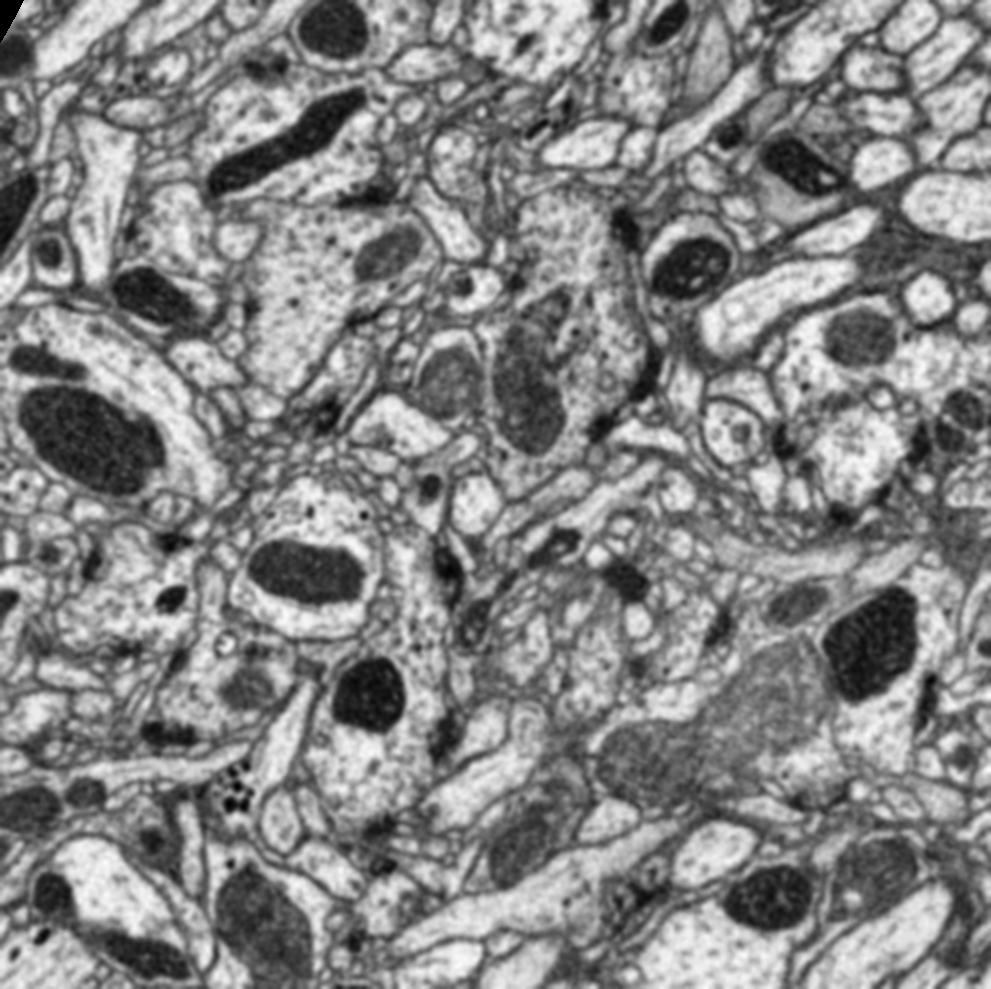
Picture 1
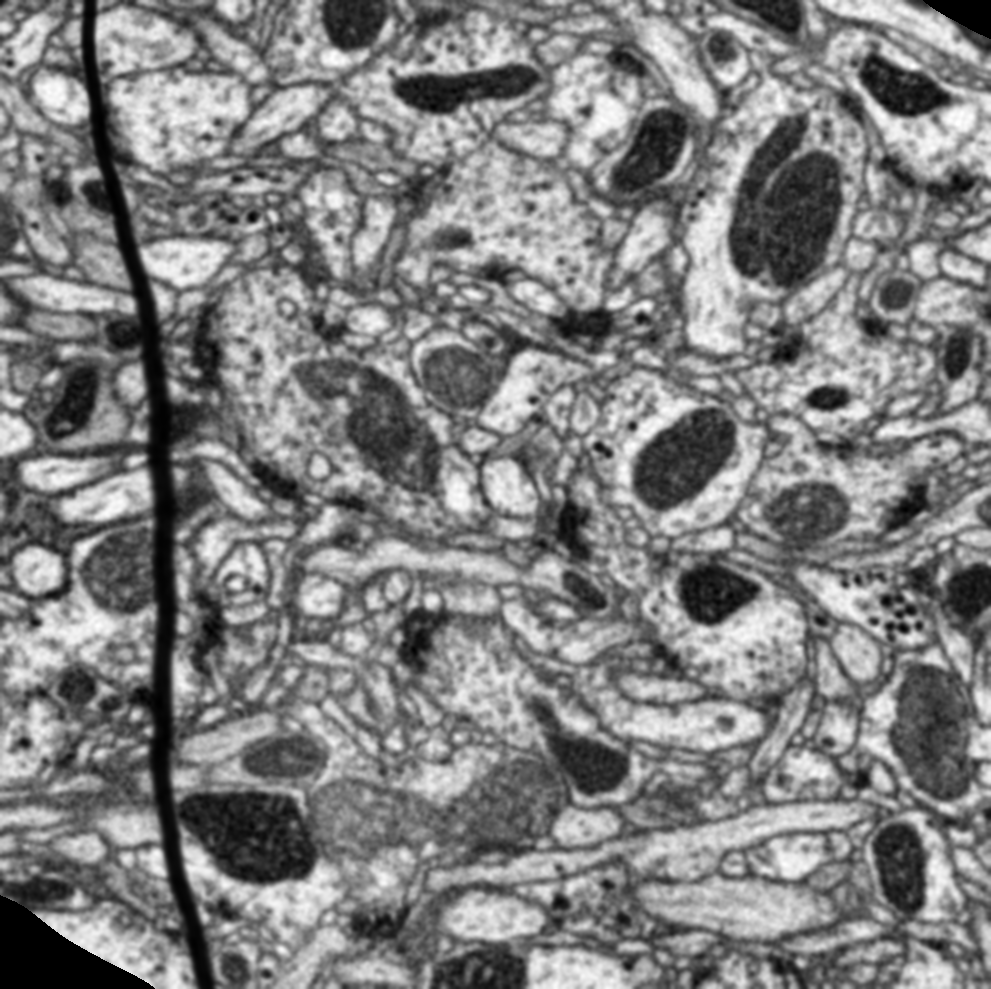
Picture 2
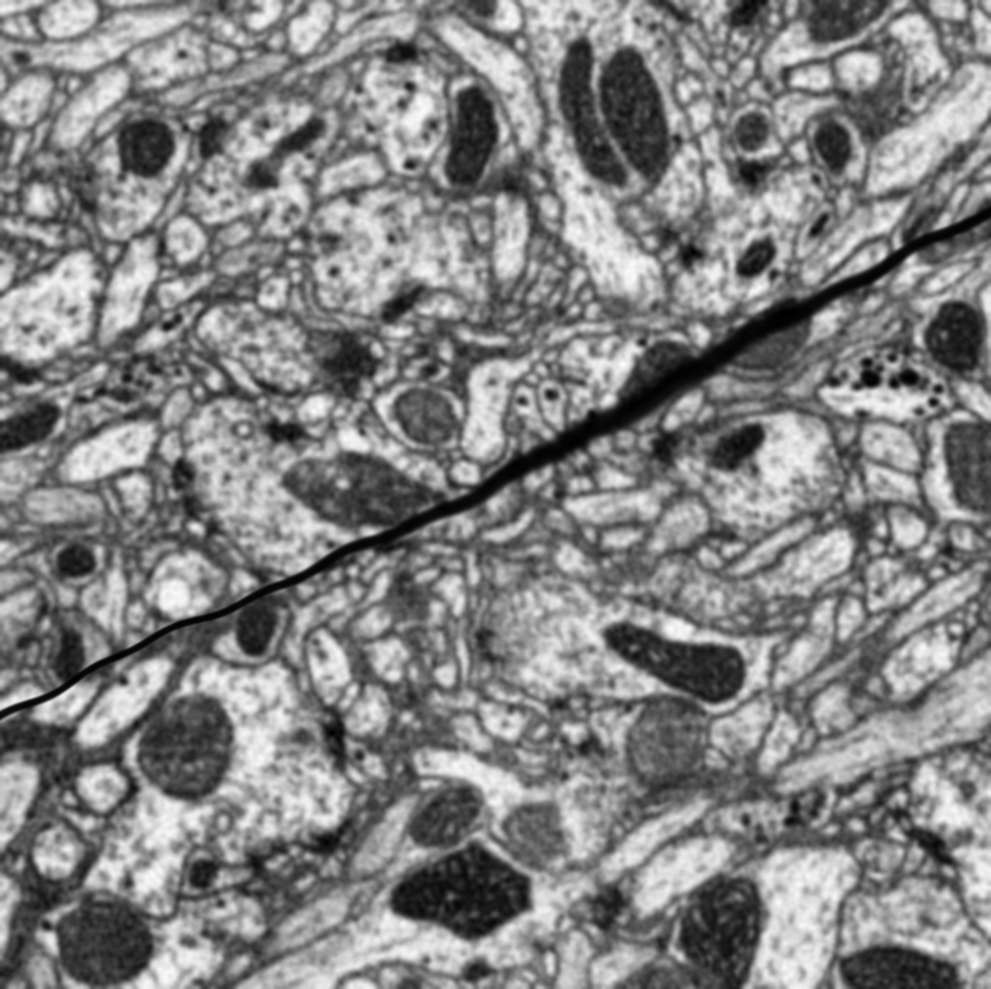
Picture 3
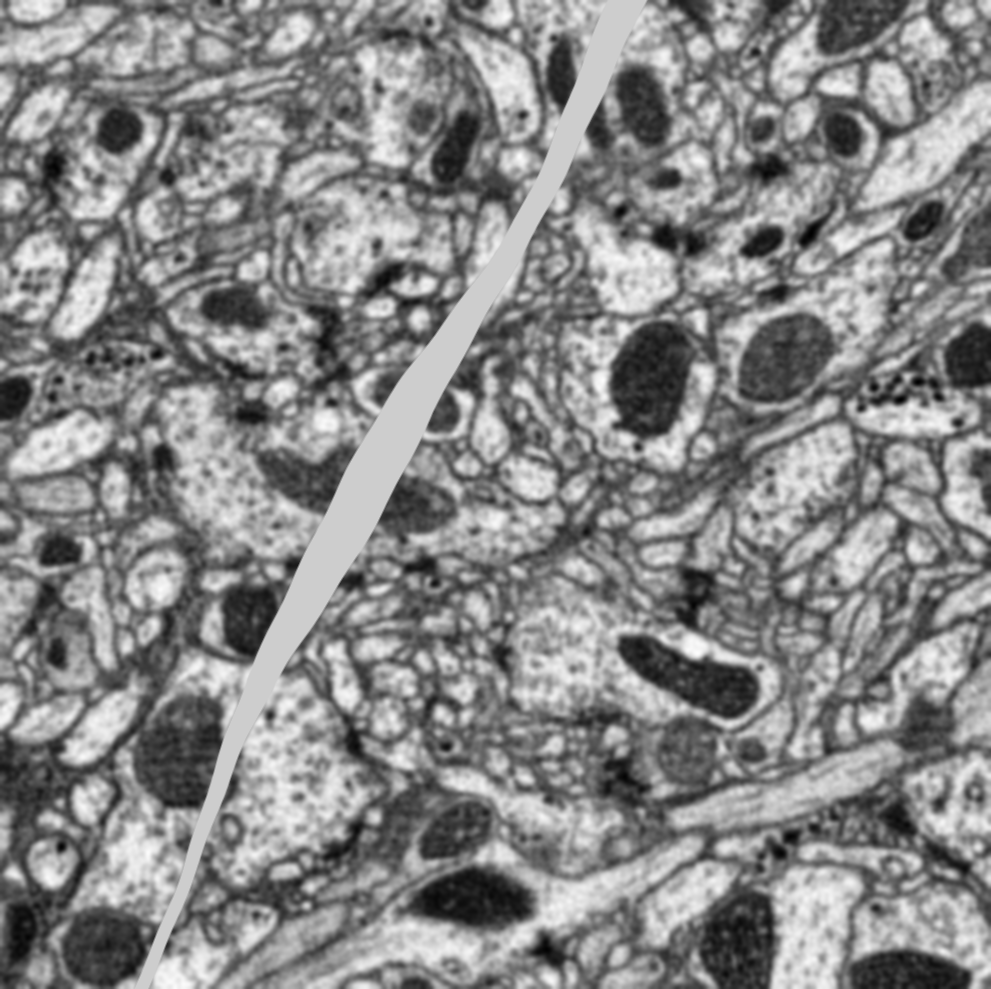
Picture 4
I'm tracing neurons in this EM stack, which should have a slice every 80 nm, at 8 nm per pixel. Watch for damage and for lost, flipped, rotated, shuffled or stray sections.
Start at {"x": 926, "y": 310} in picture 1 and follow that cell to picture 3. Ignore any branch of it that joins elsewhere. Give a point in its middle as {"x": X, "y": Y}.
{"x": 101, "y": 787}

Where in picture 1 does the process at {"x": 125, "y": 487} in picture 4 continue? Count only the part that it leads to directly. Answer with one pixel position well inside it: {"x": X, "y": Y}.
{"x": 636, "y": 148}

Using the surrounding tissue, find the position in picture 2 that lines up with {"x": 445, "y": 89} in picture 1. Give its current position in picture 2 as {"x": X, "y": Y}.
{"x": 297, "y": 133}

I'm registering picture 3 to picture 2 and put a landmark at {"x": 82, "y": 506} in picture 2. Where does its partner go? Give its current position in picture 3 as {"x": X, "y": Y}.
{"x": 117, "y": 711}

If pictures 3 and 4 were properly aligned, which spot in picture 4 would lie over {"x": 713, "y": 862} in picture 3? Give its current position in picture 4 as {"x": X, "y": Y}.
{"x": 732, "y": 875}

